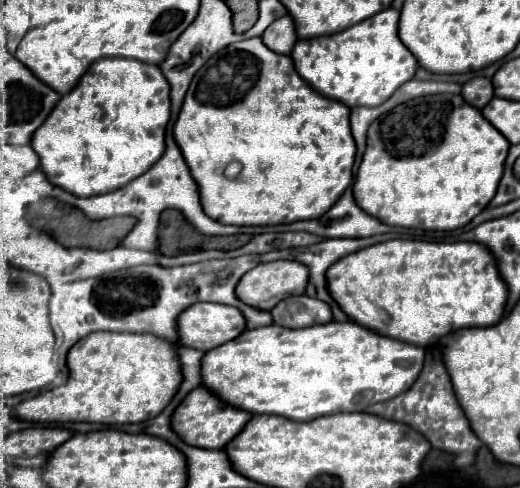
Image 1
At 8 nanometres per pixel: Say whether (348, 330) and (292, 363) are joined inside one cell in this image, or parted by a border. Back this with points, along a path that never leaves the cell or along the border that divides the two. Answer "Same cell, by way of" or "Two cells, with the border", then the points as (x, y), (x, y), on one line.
Same cell, by way of (345, 343), (321, 345), (299, 360)

